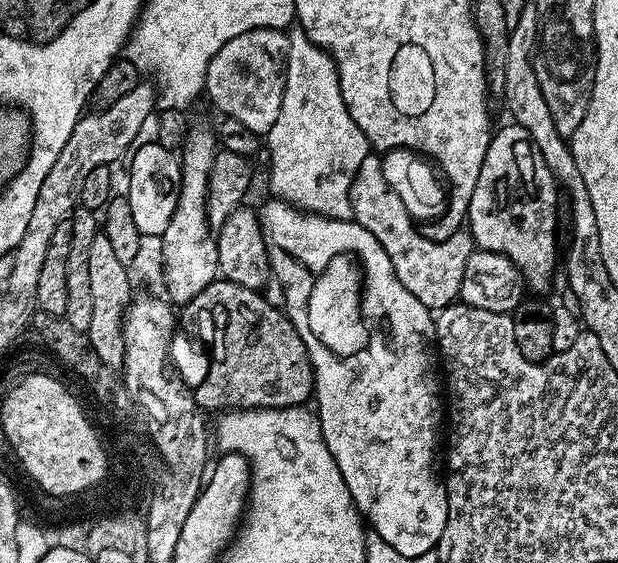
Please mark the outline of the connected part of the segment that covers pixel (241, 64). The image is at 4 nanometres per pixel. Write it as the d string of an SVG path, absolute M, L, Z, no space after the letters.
M254 28L234 36L210 60L204 89L224 118L237 118L250 132L266 136L278 120L284 95L284 64L288 57L288 34L282 30Z

